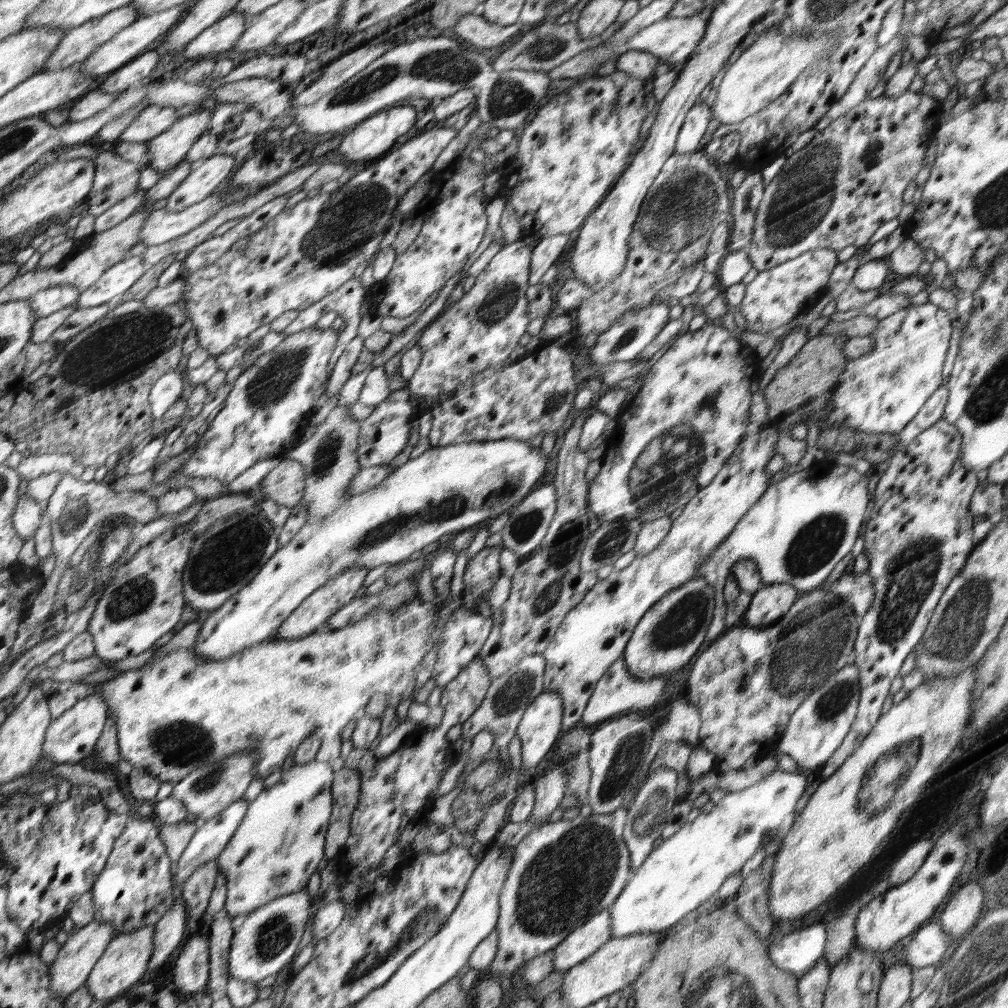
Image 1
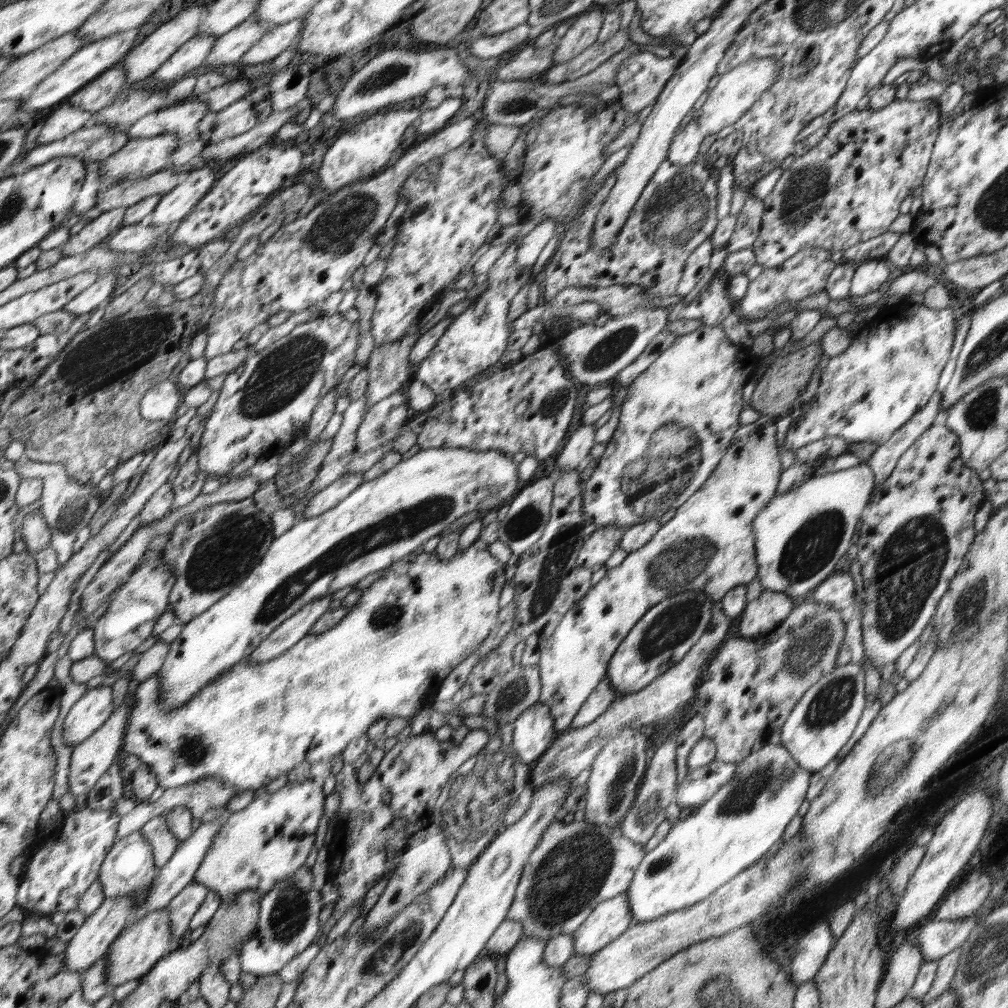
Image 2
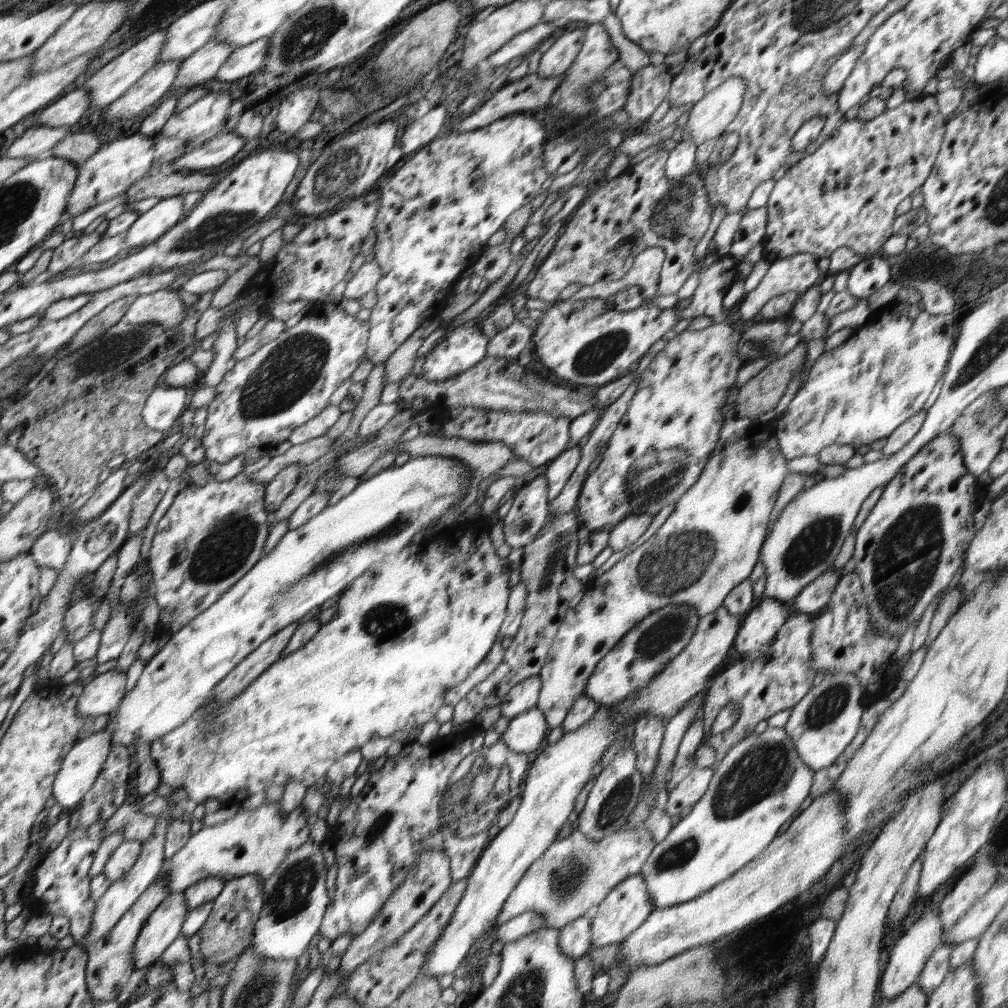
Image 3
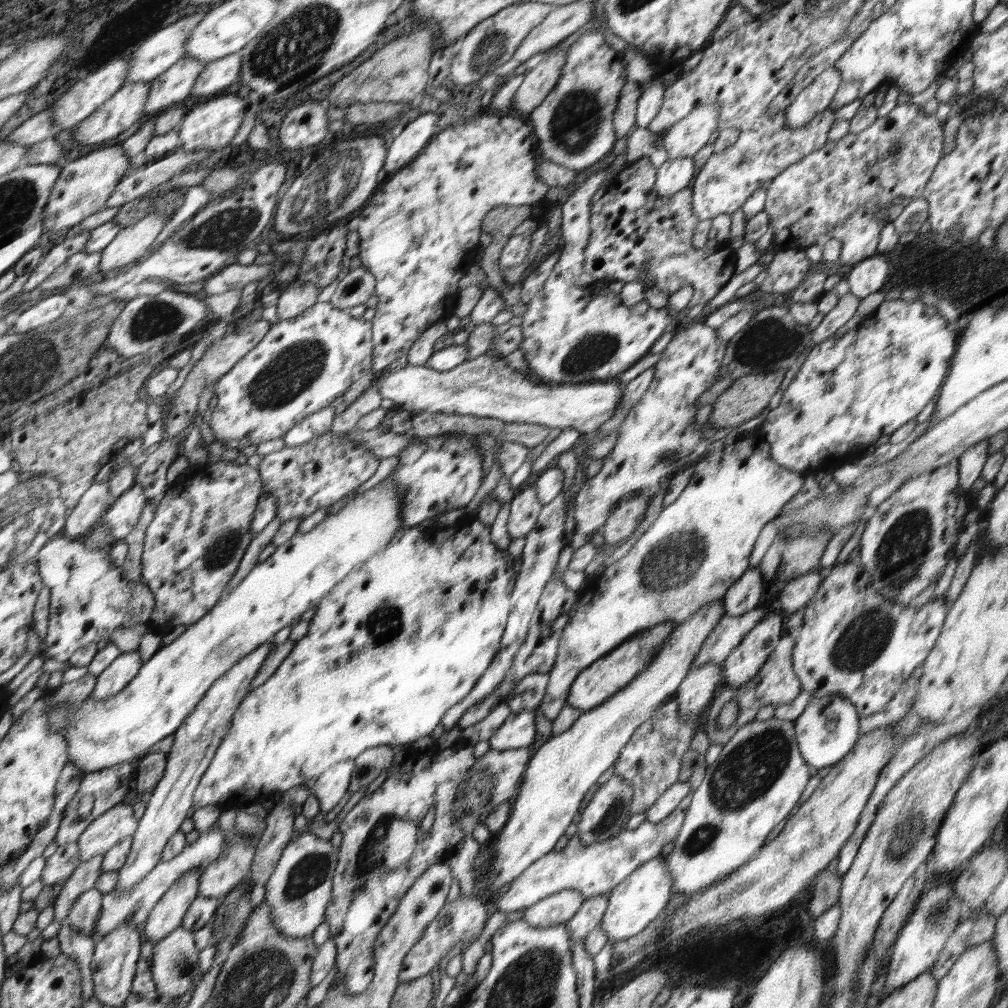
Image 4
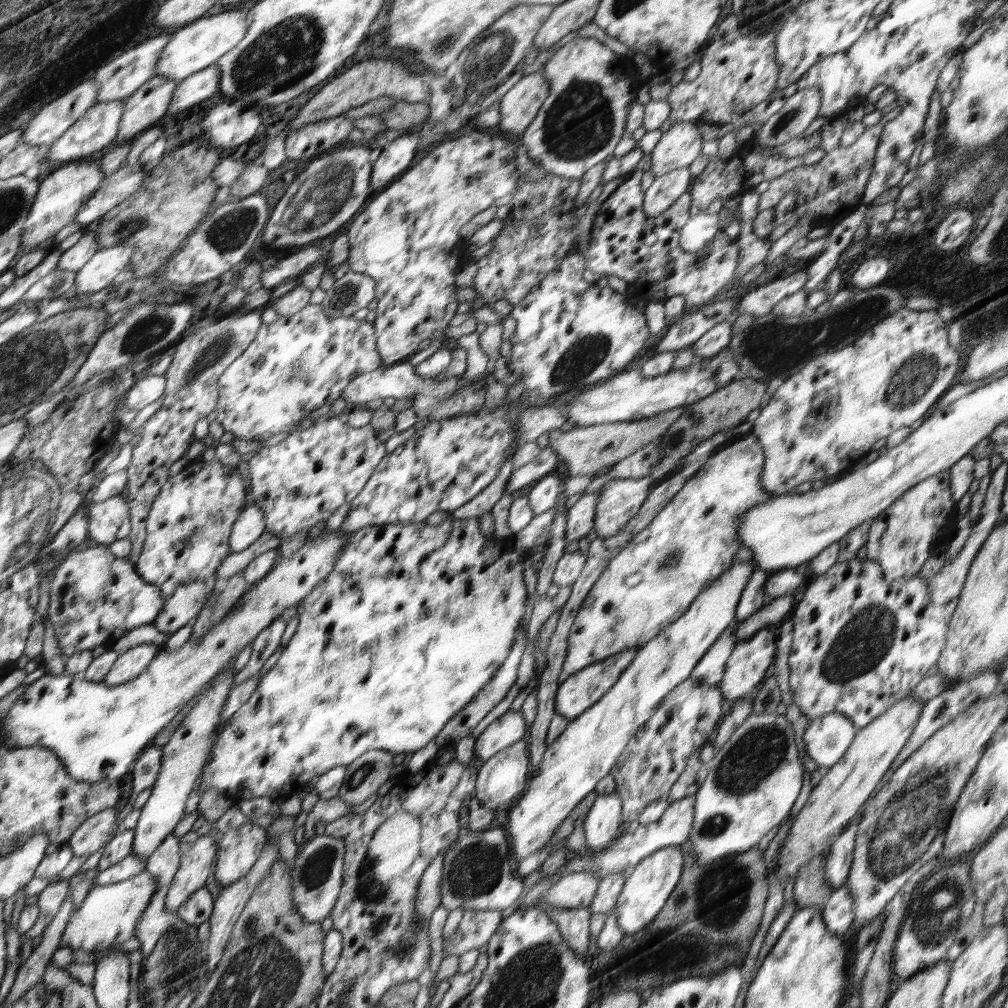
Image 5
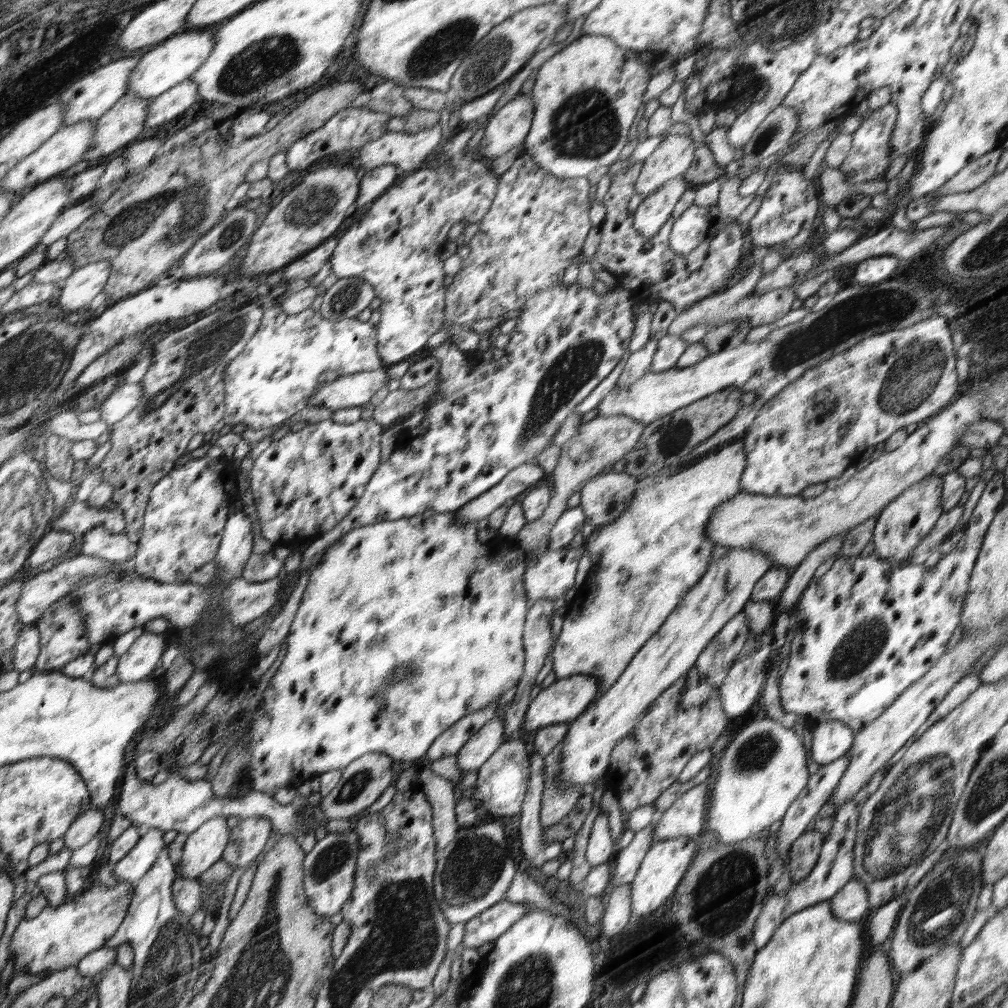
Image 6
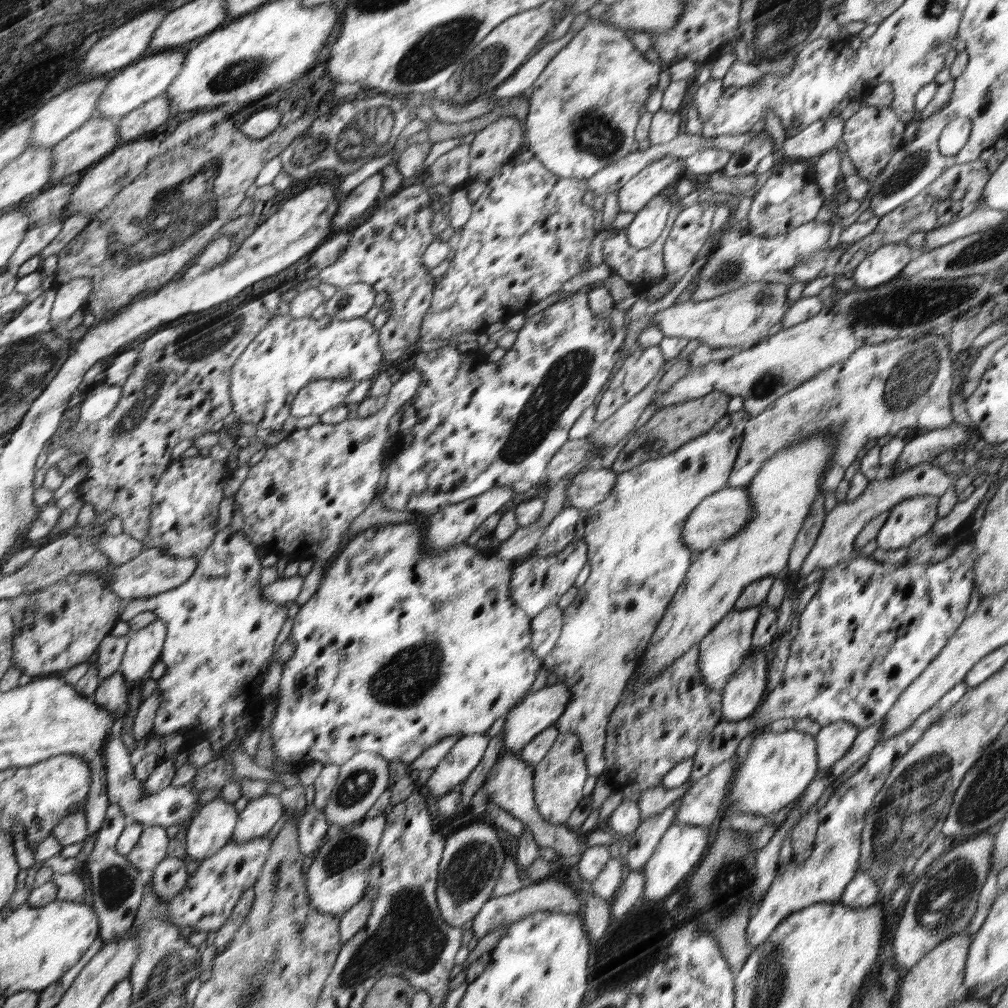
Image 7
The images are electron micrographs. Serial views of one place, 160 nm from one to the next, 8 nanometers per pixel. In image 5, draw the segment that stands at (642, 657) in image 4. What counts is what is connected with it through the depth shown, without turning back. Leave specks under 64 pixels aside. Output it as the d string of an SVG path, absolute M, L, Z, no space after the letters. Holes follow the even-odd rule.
M637 646L624 653L615 654L614 658L606 658L605 661L595 663L594 666L588 666L586 670L582 670L582 674L574 674L574 678L570 678L570 682L560 683L555 696L555 713L571 720L580 717L586 709L592 708L609 692L610 688L616 684L617 678L620 678L634 662L637 658L636 654L640 652L640 647Z

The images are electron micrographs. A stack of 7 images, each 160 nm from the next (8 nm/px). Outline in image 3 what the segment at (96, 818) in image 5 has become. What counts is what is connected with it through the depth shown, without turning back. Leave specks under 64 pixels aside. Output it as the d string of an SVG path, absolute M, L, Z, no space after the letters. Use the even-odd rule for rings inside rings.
M122 804L110 818L105 820L105 832L108 835L114 832L124 834L123 840L145 840L152 834L157 817L142 814L139 808L132 804Z

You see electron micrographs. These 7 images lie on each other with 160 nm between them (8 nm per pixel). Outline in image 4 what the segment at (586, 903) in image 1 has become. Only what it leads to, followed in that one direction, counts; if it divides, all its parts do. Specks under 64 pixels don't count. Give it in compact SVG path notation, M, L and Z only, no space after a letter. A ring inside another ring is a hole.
M686 795L678 804L678 808L664 820L657 823L643 821L638 828L627 830L604 842L585 845L575 834L560 852L550 852L533 862L512 882L505 894L495 900L498 911L509 913L531 907L535 902L548 898L551 894L564 889L576 889L582 893L583 900L609 893L632 874L640 865L644 865L652 857L661 856L662 848L678 836L683 825L687 809L691 804L690 795Z

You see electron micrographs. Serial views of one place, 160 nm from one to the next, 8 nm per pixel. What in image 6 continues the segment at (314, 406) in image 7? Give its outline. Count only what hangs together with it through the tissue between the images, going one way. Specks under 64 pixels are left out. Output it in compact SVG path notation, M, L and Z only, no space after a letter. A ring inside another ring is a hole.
M384 366L382 369L338 377L325 388L316 390L308 405L325 406L334 411L367 405L375 394L386 388L391 381L386 374L387 370L388 366Z

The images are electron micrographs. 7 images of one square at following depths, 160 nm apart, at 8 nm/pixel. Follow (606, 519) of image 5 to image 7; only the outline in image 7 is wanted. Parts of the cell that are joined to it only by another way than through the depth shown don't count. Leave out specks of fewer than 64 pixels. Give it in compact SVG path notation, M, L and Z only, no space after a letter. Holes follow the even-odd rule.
M599 466L578 471L565 490L570 507L588 510L596 506L608 496L616 477L611 468Z

